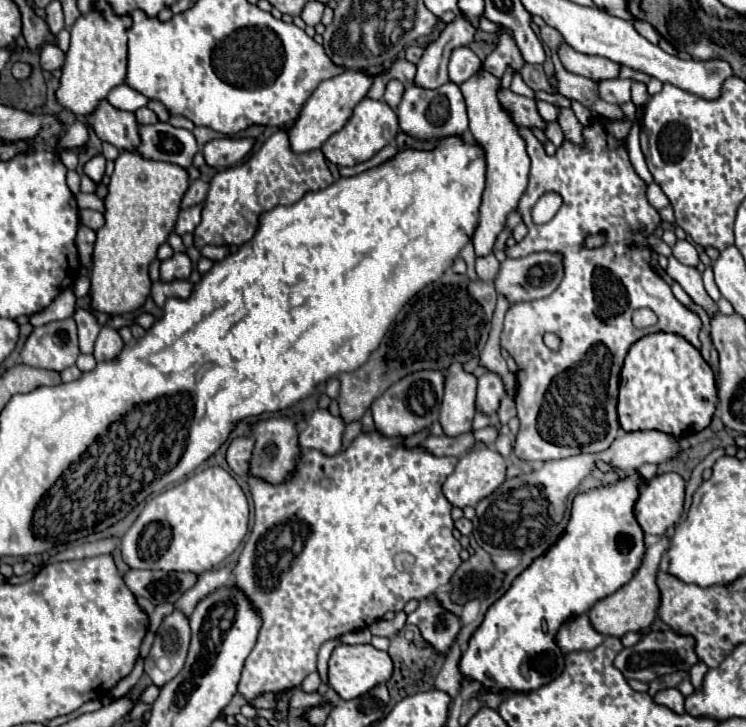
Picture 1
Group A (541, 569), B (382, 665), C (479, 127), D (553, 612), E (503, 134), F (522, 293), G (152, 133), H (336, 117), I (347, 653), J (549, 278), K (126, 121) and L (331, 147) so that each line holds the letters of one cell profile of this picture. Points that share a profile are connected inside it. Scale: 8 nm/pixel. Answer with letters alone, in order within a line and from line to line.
A D
B I
C E
F J
G
H
K
L

